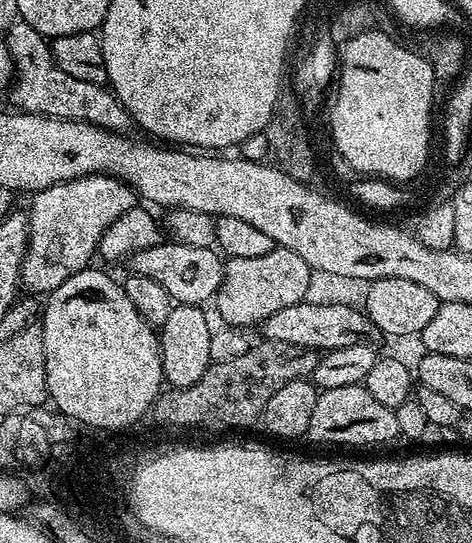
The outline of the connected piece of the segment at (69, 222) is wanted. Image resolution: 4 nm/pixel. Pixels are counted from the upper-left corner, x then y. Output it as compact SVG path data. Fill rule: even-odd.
M87 174L69 182L59 182L37 191L31 198L28 247L20 269L20 285L36 296L51 294L66 284L70 276L89 269L91 262L88 261L97 257L106 228L138 202L136 191L111 174Z

